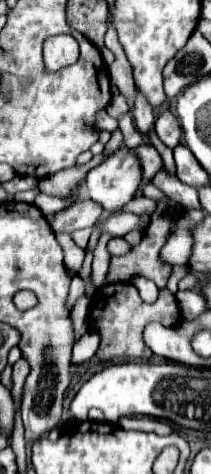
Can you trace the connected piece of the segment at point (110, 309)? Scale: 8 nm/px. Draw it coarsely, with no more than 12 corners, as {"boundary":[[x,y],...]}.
{"boundary":[[105,283],[89,309],[97,357],[149,359],[143,327],[179,323],[169,289],[145,303],[131,283]]}

